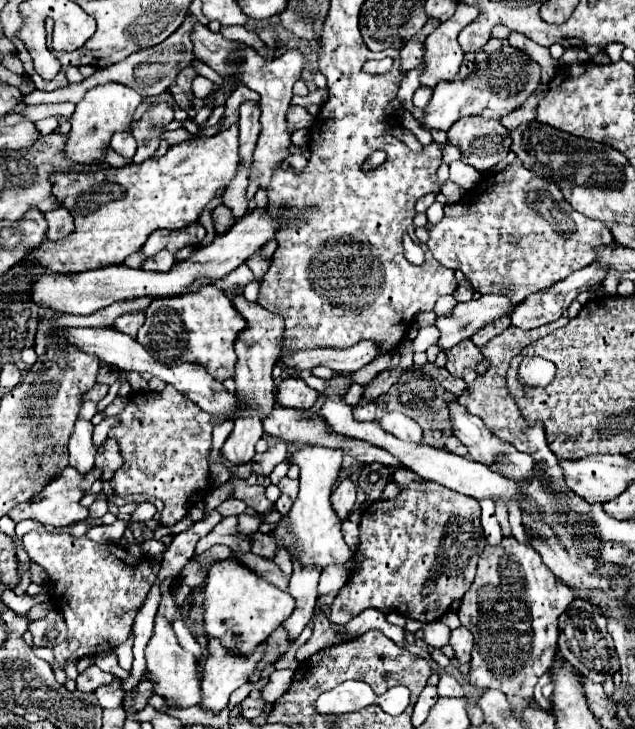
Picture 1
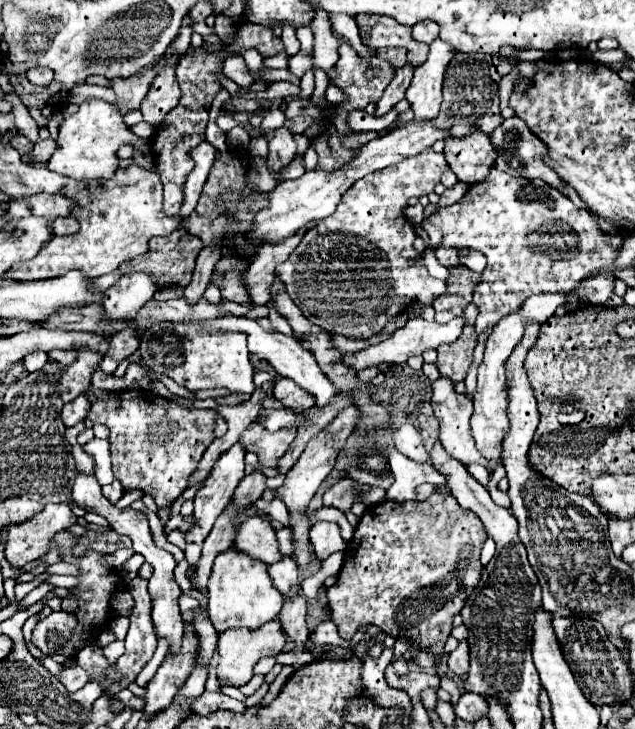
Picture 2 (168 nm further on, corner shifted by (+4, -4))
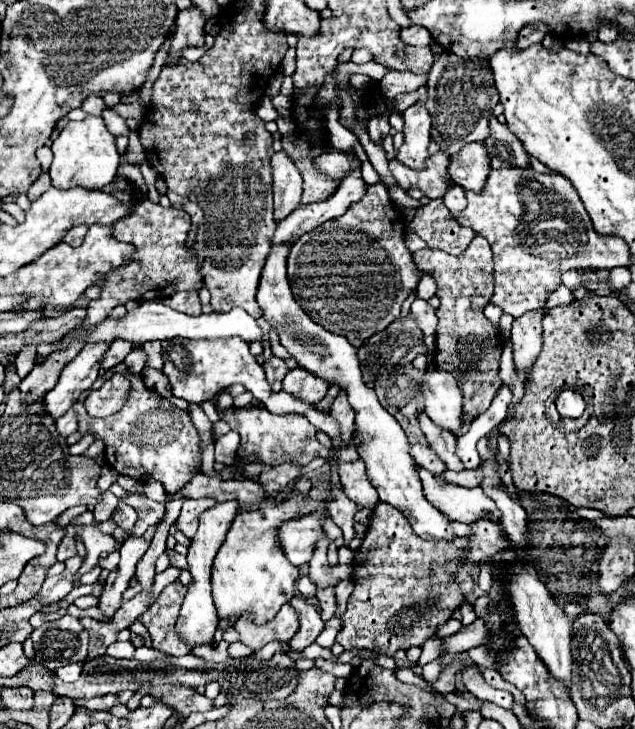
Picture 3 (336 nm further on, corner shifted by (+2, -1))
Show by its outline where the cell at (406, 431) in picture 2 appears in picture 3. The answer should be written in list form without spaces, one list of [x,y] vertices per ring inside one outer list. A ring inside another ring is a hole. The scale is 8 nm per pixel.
[[[415,444],[415,446],[411,446],[411,456],[413,456],[413,460],[421,466],[421,468],[425,468],[425,470],[429,470],[431,474],[443,474],[447,468],[443,466],[443,460],[429,448],[429,446],[421,446],[421,444]]]

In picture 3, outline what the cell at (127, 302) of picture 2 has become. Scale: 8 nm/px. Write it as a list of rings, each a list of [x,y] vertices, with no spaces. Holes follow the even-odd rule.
[[[87,344],[69,364],[65,364],[61,378],[53,390],[49,390],[43,398],[45,412],[55,420],[63,416],[79,398],[81,392],[89,390],[91,384],[97,380],[99,362],[107,352],[109,344]]]

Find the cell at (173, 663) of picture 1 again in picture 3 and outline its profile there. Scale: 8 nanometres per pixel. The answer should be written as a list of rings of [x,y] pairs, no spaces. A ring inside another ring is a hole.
[[[235,642],[229,645],[228,654],[231,658],[244,658],[250,656],[251,654],[254,654],[254,652],[251,651],[248,646],[240,642]]]

